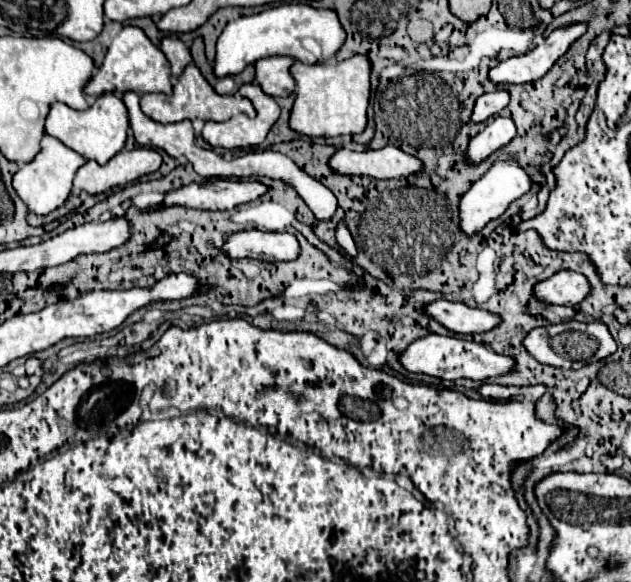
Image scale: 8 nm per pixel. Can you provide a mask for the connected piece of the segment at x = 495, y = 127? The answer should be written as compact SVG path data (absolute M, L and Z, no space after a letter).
M504 116L492 118L488 126L478 136L474 136L474 140L470 140L466 152L468 160L474 164L486 160L492 152L506 146L514 136L516 136L516 124L512 118L504 118Z

